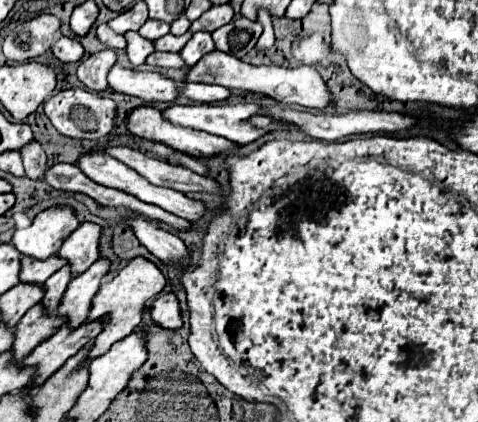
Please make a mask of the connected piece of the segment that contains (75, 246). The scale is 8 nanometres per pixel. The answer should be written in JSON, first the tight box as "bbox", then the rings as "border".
{"bbox":[58,222,100,278],"border":[[[84,222],[62,244],[58,256],[68,262],[72,278],[86,272],[98,260],[98,240],[100,240],[100,226]]]}

